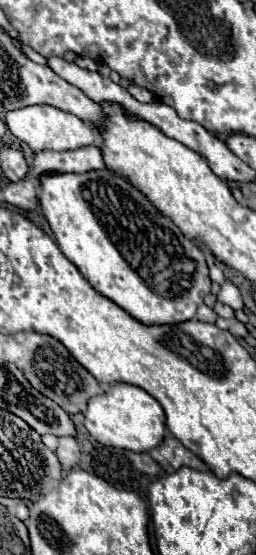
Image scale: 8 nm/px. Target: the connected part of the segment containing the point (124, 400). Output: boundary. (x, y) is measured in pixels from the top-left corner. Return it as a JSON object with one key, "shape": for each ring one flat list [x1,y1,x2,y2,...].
{"shape":[[112,384,102,396,90,398,84,426,90,436,104,446,130,452,150,452,164,440,166,414,160,402,142,388,132,384]]}

